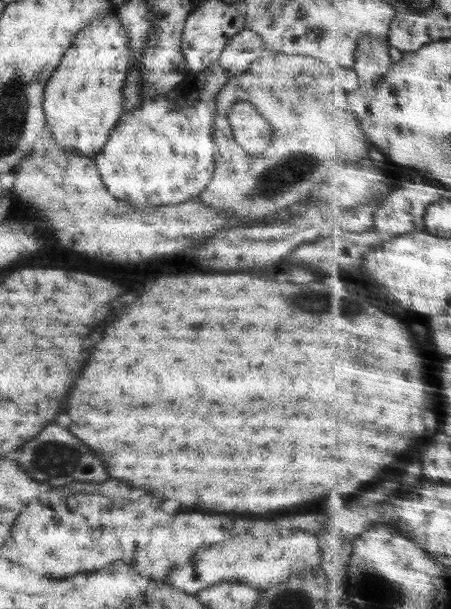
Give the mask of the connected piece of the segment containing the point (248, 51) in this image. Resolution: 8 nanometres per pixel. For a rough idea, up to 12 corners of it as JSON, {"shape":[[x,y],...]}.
{"shape":[[243,27],[217,61],[230,78],[266,52],[260,36]]}

